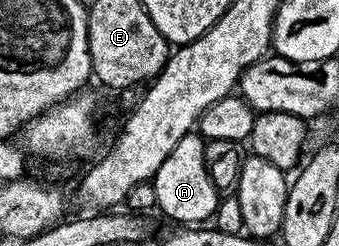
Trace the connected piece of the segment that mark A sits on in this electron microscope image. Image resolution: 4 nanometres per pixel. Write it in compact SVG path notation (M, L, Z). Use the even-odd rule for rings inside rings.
M197 131L188 133L184 138L180 138L180 142L176 142L176 150L172 150L168 158L164 158L164 166L160 166L152 181L154 196L158 199L163 214L178 220L174 222L182 226L201 225L209 221L206 219L218 208L220 194L206 173L205 149L206 140Z

